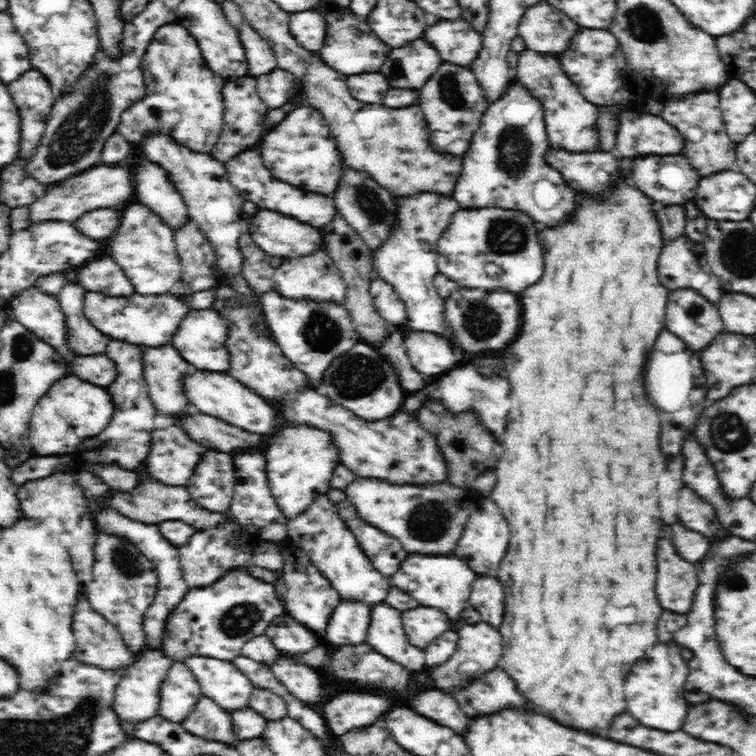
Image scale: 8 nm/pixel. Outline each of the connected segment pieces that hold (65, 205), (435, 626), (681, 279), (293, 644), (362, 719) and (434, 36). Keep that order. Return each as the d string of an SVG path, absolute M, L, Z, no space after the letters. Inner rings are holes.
M98 166L88 169L88 172L76 174L70 180L64 180L62 186L48 190L42 200L30 204L30 220L44 222L44 220L64 220L74 222L82 214L98 208L120 208L128 204L128 198L134 194L134 180L131 180L130 168L126 166Z
M424 606L402 612L402 622L410 644L418 648L426 648L430 642L434 642L438 636L452 628L452 622L444 612Z
M685 235L666 240L658 260L661 283L670 290L692 289L710 302L718 302L724 294L717 276L700 268L700 244Z
M286 613L277 616L276 621L266 628L264 634L269 636L270 640L274 640L274 647L282 650L282 654L292 656L310 652L320 642L308 628L304 628L300 622L296 622Z
M348 690L332 696L325 704L322 716L327 727L334 736L342 736L344 732L350 732L350 728L364 728L366 724L374 724L378 716L386 714L390 706L394 706L394 700L388 696Z
M438 20L424 32L426 40L438 48L442 60L468 66L482 48L482 36L464 20Z

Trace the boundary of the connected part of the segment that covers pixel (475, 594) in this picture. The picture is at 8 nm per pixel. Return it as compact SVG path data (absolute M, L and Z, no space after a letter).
M480 576L470 594L470 604L482 614L482 620L500 628L502 612L504 612L504 592L502 584L492 576Z

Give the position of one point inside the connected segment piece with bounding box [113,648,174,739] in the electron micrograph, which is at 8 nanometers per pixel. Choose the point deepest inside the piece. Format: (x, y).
(137, 697)

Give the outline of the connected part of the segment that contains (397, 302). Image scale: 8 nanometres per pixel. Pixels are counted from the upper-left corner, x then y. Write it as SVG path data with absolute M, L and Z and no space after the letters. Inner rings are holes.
M378 278L371 282L369 291L375 310L390 326L397 327L402 322L407 322L406 304L390 284Z

